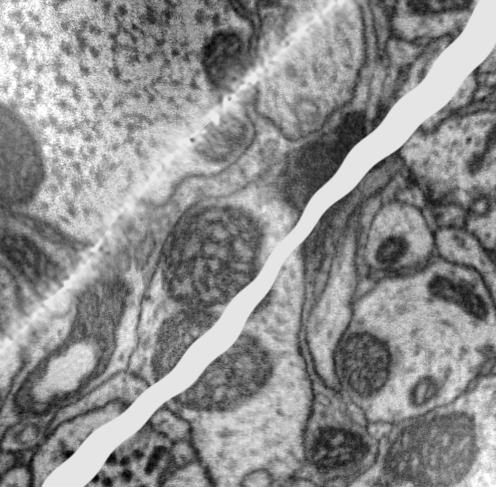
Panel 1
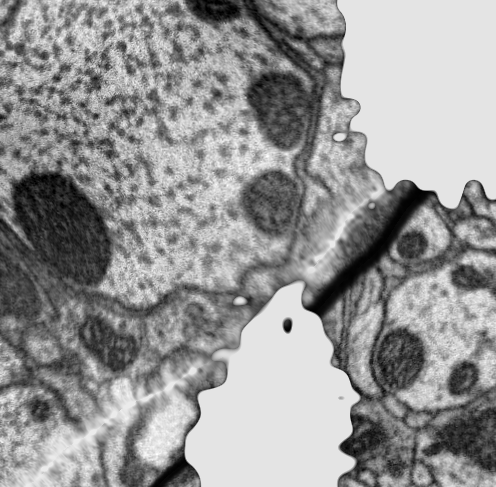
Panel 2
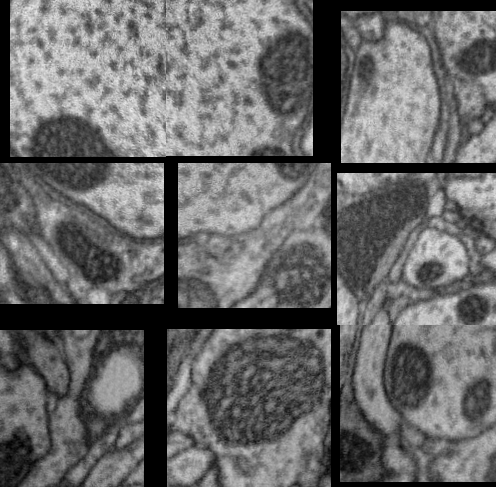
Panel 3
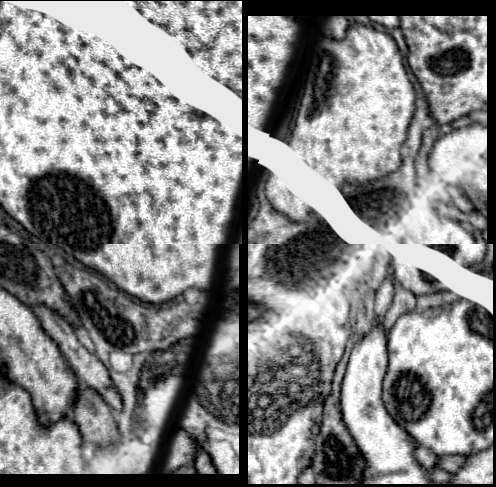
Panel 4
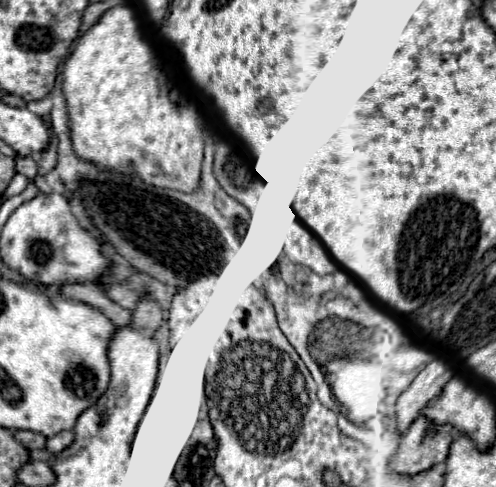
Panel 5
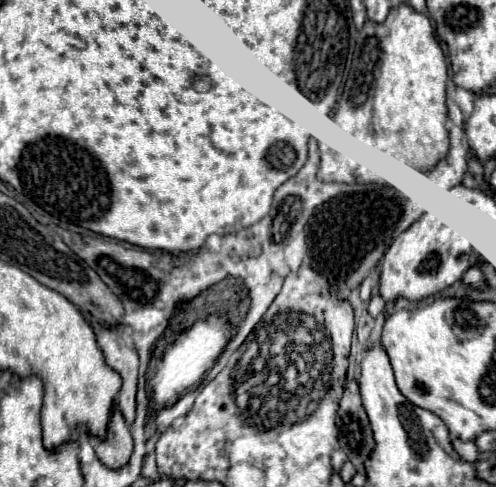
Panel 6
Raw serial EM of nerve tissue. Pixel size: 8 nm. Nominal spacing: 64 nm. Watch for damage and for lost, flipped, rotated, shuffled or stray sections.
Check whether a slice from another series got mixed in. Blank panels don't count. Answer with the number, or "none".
none

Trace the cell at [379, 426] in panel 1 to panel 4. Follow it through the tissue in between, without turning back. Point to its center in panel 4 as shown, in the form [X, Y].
[450, 464]

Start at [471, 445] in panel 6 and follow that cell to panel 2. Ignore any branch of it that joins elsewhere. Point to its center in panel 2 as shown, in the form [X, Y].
[397, 409]

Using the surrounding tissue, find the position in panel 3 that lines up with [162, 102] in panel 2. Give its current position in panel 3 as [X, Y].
[176, 67]

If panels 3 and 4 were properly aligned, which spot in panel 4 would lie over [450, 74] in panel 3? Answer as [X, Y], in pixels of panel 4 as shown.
[426, 76]

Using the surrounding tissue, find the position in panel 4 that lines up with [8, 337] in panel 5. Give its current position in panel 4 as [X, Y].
[469, 360]

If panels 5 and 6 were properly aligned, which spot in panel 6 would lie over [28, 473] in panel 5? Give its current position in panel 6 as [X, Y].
[485, 476]

